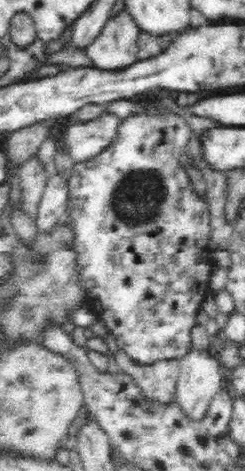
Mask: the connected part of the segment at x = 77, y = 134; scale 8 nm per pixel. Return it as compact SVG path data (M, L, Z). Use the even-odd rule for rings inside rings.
M104 111L91 122L73 121L65 128L57 144L73 162L89 162L113 143L119 121L119 118Z

